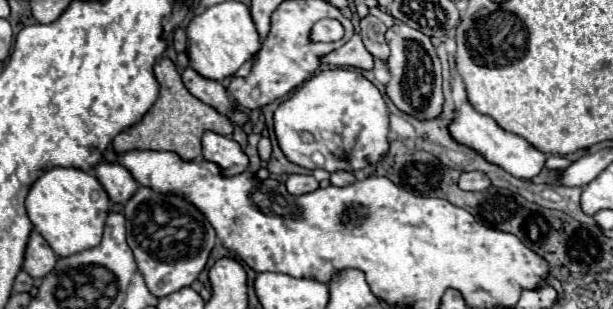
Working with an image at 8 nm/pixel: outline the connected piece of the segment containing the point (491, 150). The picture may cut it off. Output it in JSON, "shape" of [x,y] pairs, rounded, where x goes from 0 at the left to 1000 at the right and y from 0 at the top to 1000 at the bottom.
{"shape":[[[763,327],[741,353],[741,385],[731,398],[731,424],[734,424],[734,443],[747,469],[757,469],[757,476],[773,482],[796,528],[819,540],[822,553],[829,553],[838,573],[868,579],[887,540],[887,521],[891,521],[891,502],[887,495],[881,495],[878,482],[871,482],[858,450],[852,450],[852,443],[845,443],[838,430],[825,430],[822,417],[816,417],[812,398],[803,379],[780,366]]]}

